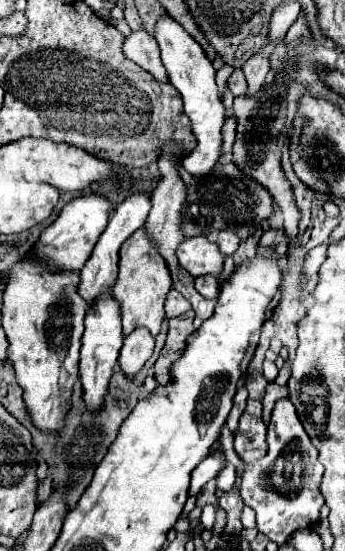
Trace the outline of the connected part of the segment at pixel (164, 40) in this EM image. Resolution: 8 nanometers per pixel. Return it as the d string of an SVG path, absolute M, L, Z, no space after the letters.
M161 18L155 26L155 40L161 48L161 60L167 68L169 82L179 90L183 98L183 112L189 116L192 132L196 138L195 150L191 156L185 158L183 166L193 176L201 178L211 172L211 168L219 160L219 152L222 145L221 129L225 124L225 106L219 96L219 88L215 84L215 68L211 60L207 58L201 44L195 42L195 38L183 30L179 22L173 18Z

